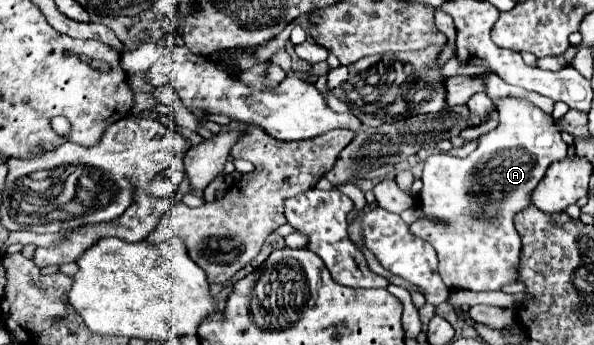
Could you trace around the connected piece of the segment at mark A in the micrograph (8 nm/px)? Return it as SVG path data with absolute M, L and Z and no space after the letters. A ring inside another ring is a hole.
M506 98L498 100L496 106L500 124L492 132L480 136L480 144L470 156L456 158L440 152L428 156L424 162L424 186L418 196L424 218L414 222L410 232L432 244L440 260L438 272L450 290L500 290L502 286L516 282L522 260L522 240L514 228L514 216L532 204L530 196L542 176L550 164L562 160L568 150L566 142L560 138L560 130L552 124L550 114L542 112L534 104L518 98Z

